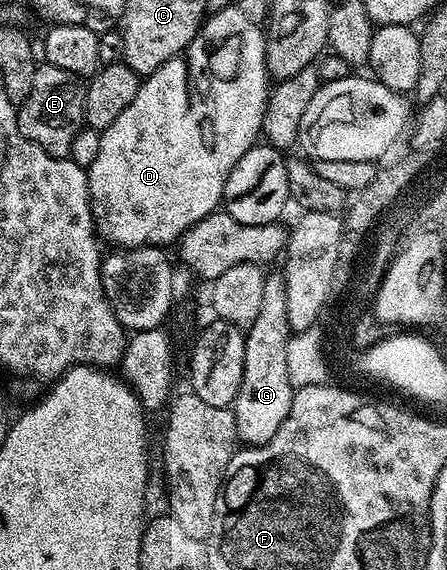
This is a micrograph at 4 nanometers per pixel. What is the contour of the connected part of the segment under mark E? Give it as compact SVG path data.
M36 65L33 76L33 92L18 107L19 131L33 144L37 144L49 156L65 158L70 155L73 140L84 129L83 91L84 83L76 74L65 72L65 68Z

